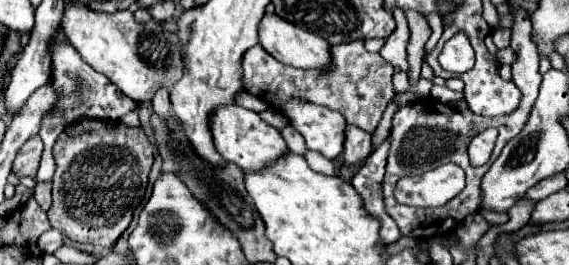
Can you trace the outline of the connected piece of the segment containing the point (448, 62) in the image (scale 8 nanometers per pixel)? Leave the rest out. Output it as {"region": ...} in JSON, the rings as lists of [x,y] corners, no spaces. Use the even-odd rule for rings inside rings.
{"region":[[[455,35],[445,43],[441,55],[439,55],[439,65],[445,71],[453,73],[463,73],[471,69],[471,49],[461,45],[461,41],[455,39]]]}

